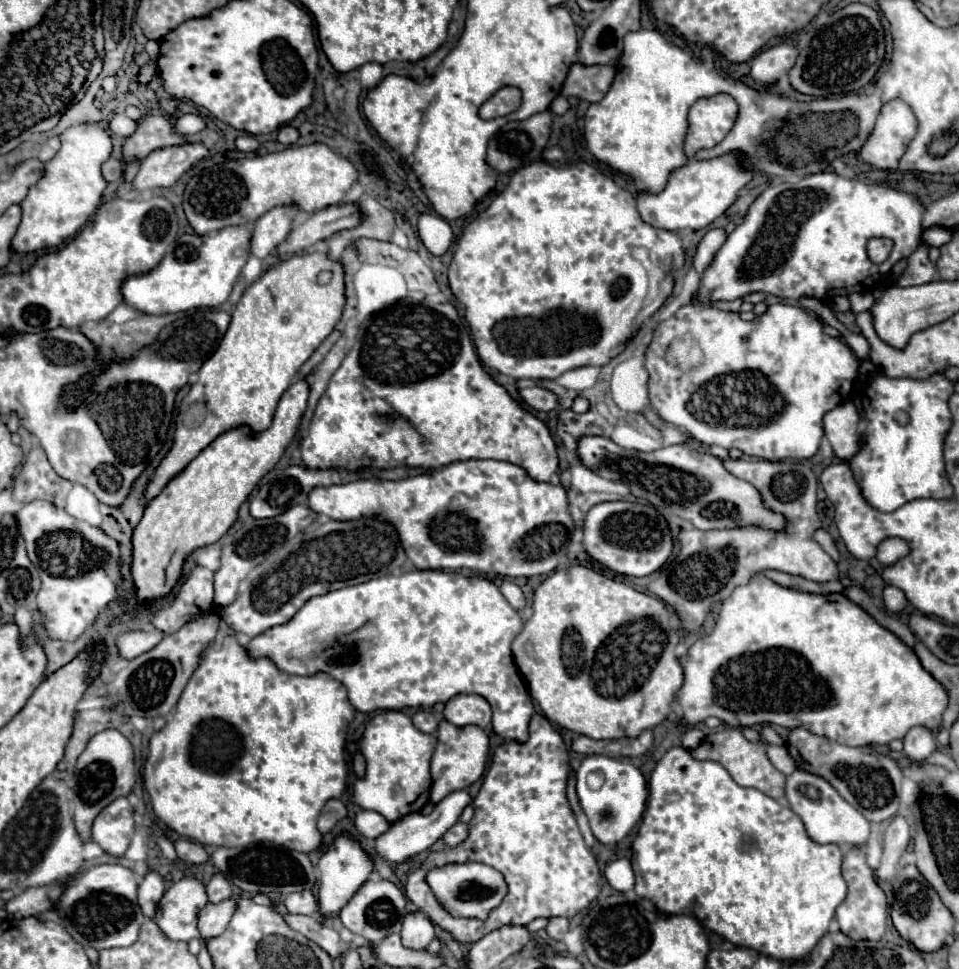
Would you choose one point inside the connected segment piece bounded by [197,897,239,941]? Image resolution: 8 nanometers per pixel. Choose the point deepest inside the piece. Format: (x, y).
(213, 919)

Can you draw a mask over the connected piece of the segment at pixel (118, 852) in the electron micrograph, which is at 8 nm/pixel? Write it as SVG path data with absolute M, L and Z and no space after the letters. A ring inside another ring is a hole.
M125 797L115 799L93 823L91 839L113 857L123 857L133 837L133 809Z

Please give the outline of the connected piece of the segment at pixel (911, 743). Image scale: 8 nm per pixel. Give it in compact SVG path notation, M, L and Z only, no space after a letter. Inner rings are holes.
M913 727L903 739L903 751L913 761L927 759L935 749L935 735L927 727Z

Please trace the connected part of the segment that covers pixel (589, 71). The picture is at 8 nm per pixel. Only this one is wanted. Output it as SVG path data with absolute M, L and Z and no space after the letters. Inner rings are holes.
M573 63L565 83L563 83L563 95L575 95L581 99L587 99L589 103L601 101L605 97L605 91L611 87L615 69L605 65L581 65Z

